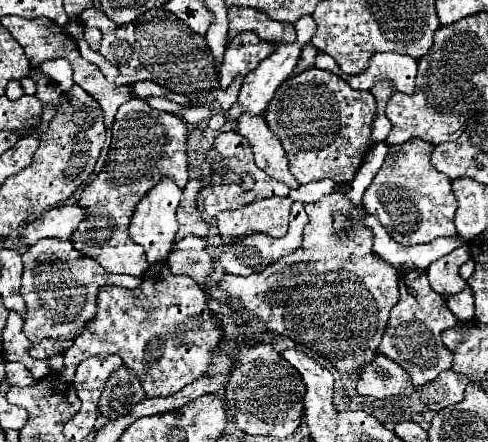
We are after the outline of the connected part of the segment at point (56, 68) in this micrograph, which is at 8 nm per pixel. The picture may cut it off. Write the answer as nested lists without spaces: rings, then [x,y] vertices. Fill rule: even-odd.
[[[55,59],[55,61],[45,61],[43,65],[37,67],[41,73],[45,73],[47,77],[51,77],[61,91],[69,91],[73,85],[73,77],[71,77],[71,65],[67,65],[67,61],[63,59]]]

